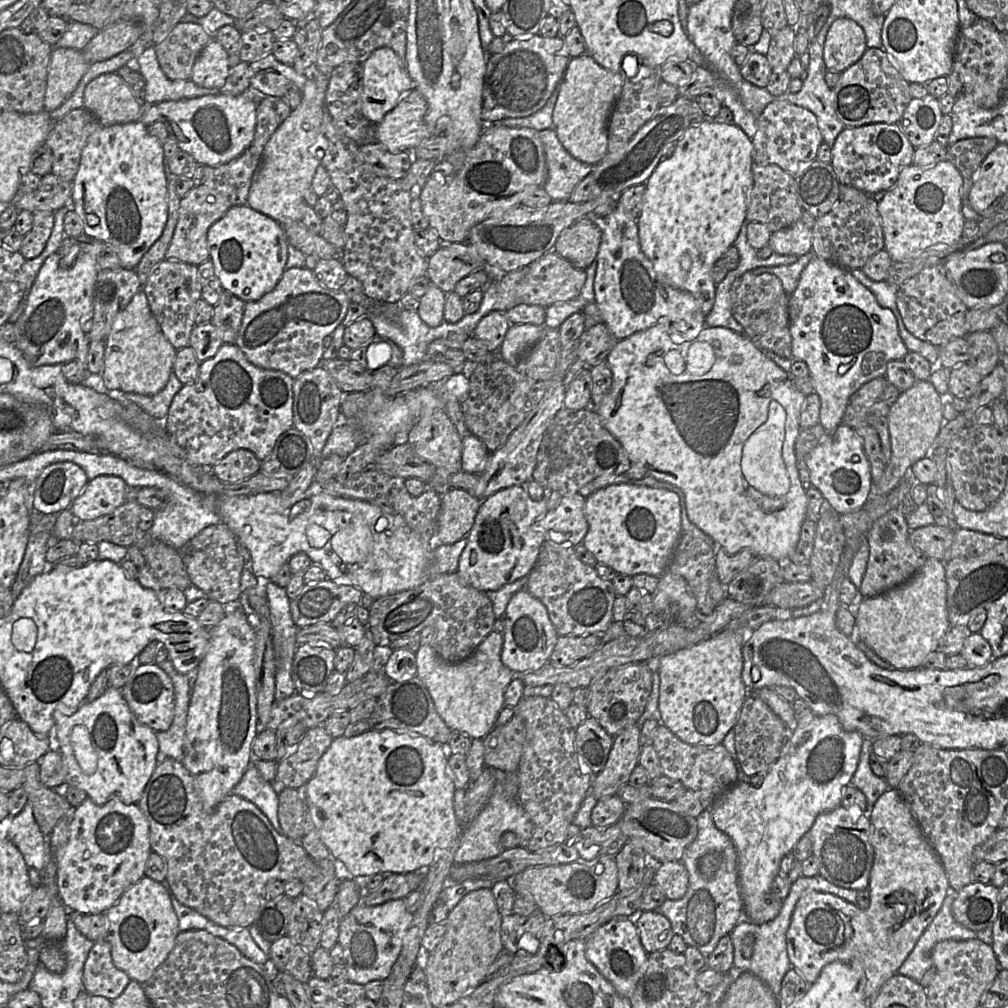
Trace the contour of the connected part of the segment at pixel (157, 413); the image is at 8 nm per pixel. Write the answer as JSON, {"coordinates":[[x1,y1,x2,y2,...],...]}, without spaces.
{"coordinates":[[171,372,166,386,155,395,141,395,137,393,123,393,118,390,107,392,111,398,126,398,139,406,153,418,163,422,167,417,169,407,174,396,182,388,183,384,176,375]]}

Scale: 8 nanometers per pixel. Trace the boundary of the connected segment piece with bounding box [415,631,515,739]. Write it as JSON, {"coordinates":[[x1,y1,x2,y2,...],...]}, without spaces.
{"coordinates":[[492,631,469,658,458,663,442,660,431,645,421,645,415,652,417,676,427,688,436,711,451,730,457,730,470,739,483,739,495,727,497,717,505,706,505,689,515,677,515,673,501,661,503,641,503,633]]}

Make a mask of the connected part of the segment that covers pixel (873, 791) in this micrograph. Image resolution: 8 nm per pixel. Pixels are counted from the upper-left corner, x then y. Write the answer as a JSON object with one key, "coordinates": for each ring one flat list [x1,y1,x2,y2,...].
{"coordinates":[[864,738,859,763,851,780,852,785,858,788,867,799,866,815,868,818,879,797,890,789,885,778,876,776,870,768,872,753,873,740]]}

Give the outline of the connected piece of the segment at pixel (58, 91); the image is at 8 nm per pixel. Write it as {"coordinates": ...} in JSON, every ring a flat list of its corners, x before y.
{"coordinates":[[53,47,48,67,44,110,51,112,75,91,89,68,81,50]]}

